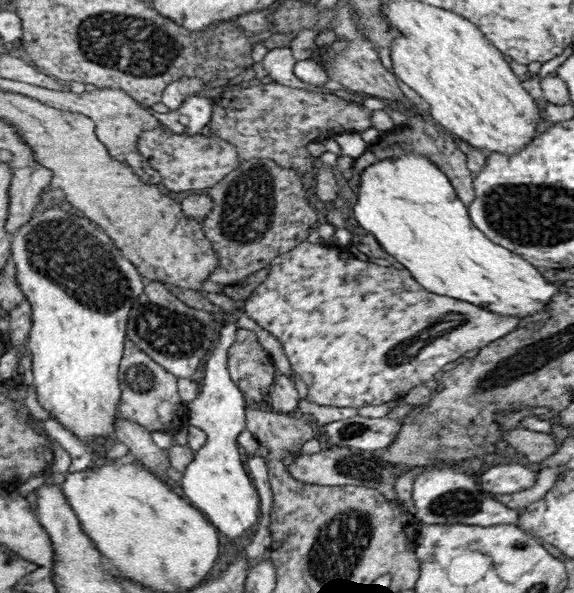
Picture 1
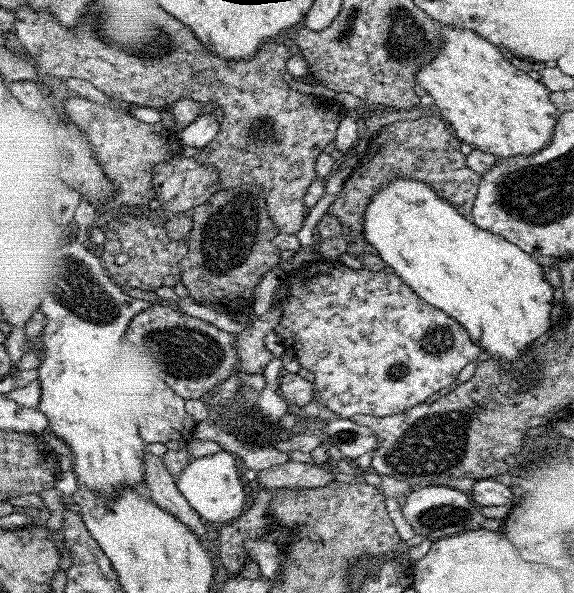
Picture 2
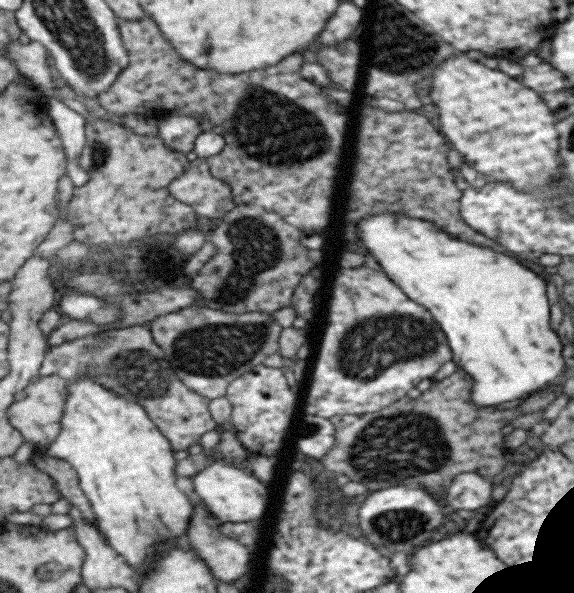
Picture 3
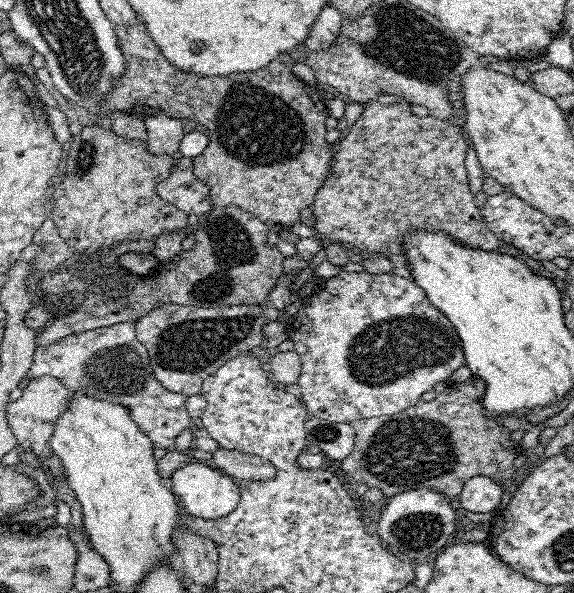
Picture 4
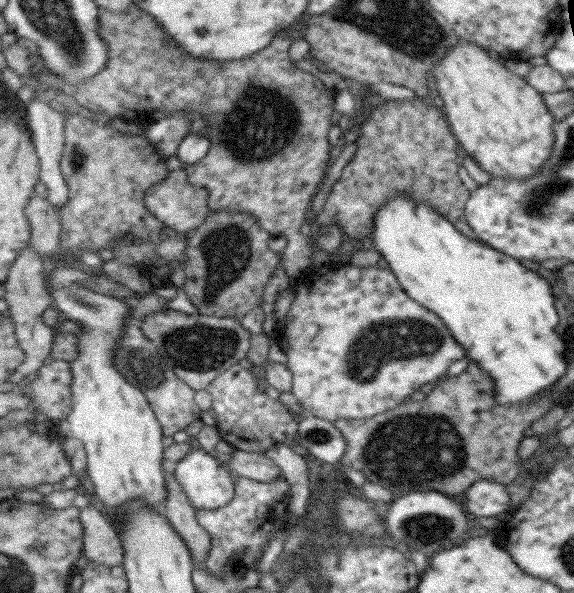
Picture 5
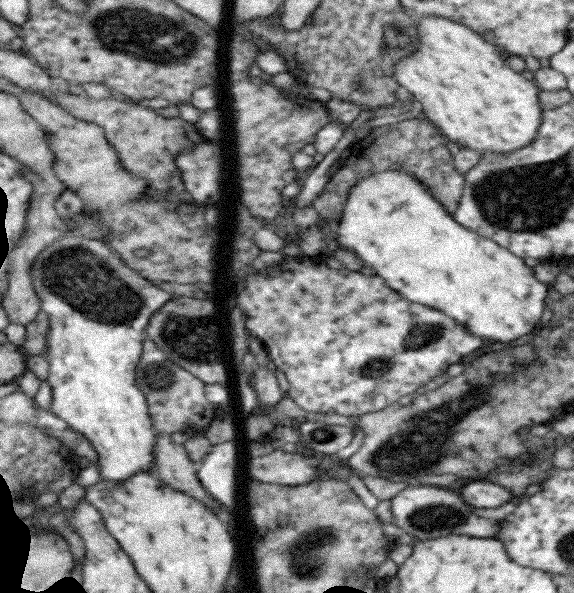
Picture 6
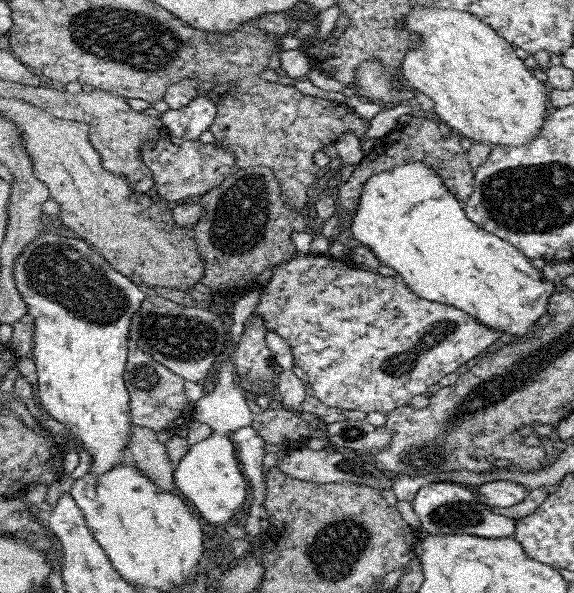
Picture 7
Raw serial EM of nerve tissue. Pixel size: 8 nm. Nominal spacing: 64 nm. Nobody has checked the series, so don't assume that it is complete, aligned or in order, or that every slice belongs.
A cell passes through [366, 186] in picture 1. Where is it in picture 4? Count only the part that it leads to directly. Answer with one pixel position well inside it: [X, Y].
[511, 320]

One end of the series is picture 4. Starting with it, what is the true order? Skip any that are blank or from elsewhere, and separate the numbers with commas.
4, 3, 5, 2, 6, 7, 1

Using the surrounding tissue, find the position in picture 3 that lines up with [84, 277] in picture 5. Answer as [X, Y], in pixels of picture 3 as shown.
[95, 275]

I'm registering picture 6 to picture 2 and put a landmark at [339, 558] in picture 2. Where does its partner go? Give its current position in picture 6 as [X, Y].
[313, 558]

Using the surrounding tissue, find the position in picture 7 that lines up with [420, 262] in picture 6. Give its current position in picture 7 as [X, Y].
[434, 261]

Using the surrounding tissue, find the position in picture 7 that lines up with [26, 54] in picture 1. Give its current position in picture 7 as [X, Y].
[15, 48]

